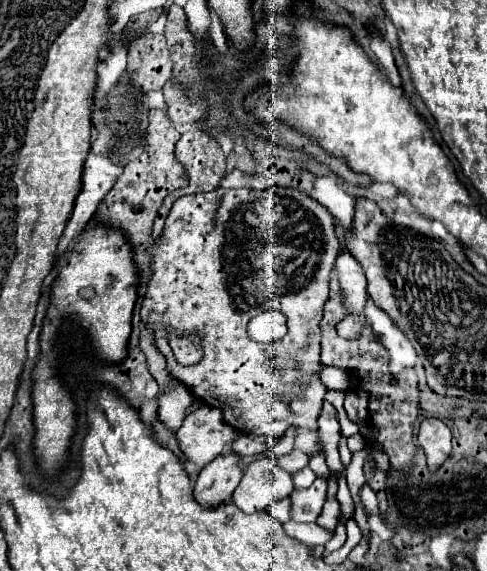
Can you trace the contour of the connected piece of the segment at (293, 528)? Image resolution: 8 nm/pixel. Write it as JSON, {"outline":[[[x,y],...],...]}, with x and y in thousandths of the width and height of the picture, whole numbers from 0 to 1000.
{"outline":[[[589,912],[589,916],[581,916],[581,926],[585,926],[585,933],[598,944],[606,944],[606,947],[630,954],[630,958],[639,958],[639,954],[667,954],[684,940],[684,933],[676,933],[671,926],[655,923],[651,916]]]}

